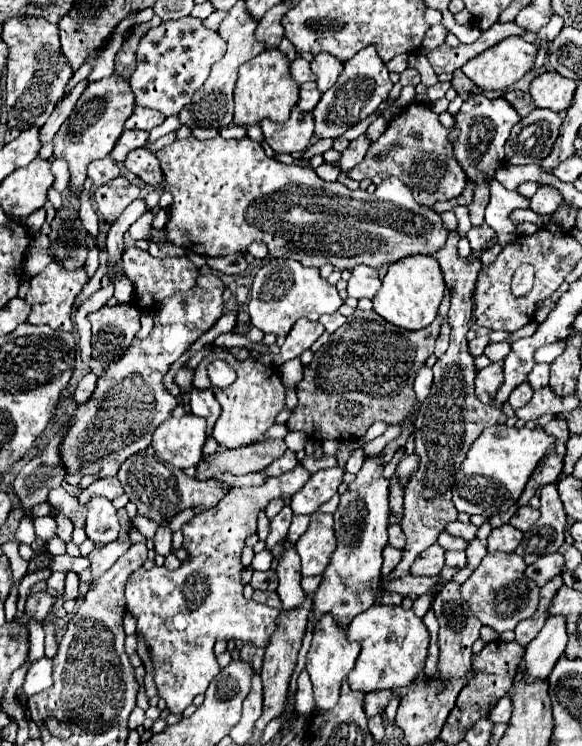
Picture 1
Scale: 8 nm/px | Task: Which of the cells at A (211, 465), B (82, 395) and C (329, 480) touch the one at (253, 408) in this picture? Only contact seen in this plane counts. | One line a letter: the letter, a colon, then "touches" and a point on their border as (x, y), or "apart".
A: touches (242, 445)
B: apart
C: apart

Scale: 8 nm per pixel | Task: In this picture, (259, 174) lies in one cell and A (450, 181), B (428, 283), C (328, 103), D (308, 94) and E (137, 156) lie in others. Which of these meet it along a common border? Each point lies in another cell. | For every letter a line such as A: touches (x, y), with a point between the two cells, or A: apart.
A: touches (409, 189)
B: touches (411, 256)
C: apart
D: apart
E: touches (161, 169)

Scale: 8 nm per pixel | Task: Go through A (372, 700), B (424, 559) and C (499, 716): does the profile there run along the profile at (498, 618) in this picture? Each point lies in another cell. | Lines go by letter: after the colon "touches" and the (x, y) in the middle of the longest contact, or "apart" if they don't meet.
A: apart
B: apart
C: apart

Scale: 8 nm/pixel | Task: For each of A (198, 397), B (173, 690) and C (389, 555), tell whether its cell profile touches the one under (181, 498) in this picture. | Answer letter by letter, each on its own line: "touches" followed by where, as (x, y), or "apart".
A: apart
B: touches (213, 506)
C: apart

